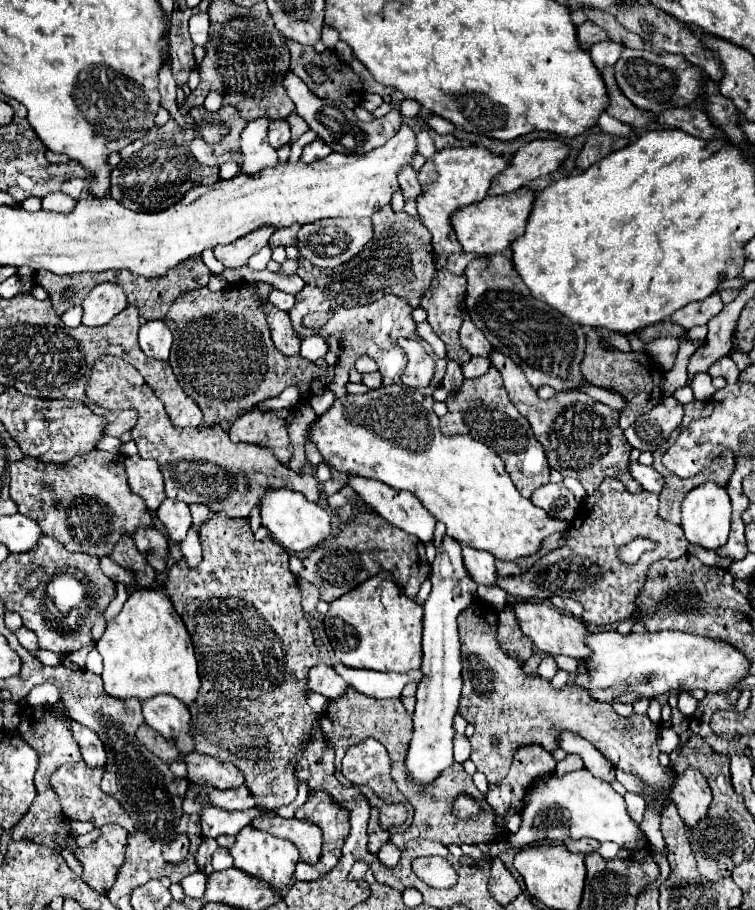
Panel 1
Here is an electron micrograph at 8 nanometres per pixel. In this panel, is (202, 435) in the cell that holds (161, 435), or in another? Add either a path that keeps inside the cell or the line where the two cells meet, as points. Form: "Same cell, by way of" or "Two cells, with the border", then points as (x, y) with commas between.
Same cell, by way of (182, 441)

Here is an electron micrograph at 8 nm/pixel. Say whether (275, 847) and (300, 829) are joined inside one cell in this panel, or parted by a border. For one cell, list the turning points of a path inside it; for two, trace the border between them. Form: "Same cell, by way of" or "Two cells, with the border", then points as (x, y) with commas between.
Two cells, with the border (252, 824), (255, 828), (269, 832), (273, 836), (291, 840), (299, 851), (301, 862)

